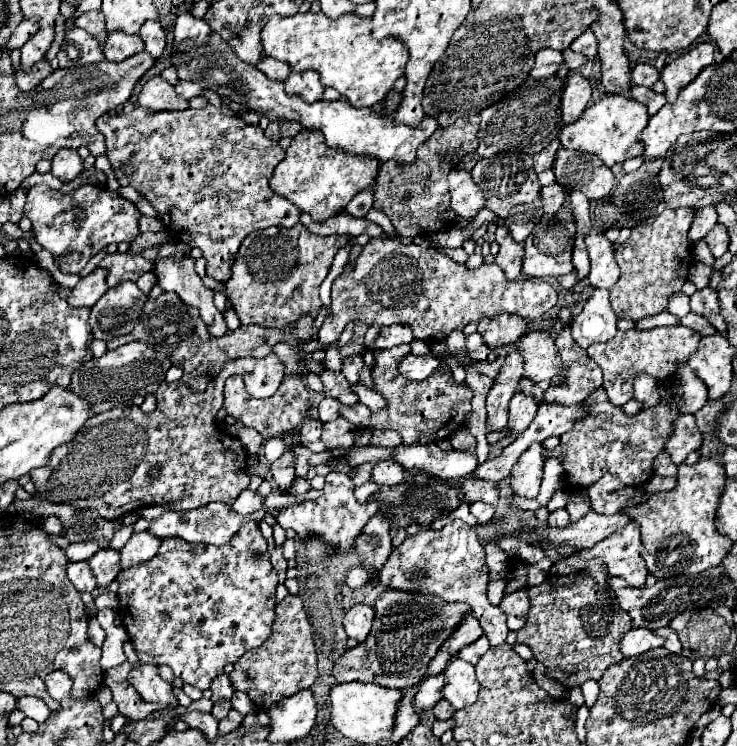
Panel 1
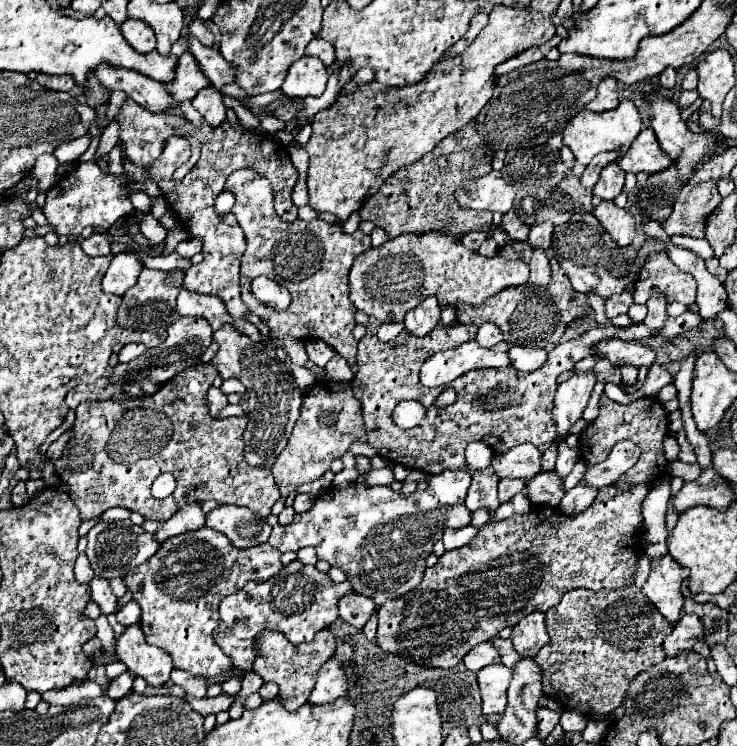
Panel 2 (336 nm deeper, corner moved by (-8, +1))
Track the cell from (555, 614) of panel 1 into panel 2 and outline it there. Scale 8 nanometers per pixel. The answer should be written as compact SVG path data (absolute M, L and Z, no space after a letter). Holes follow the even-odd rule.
M627 585L621 589L575 589L567 591L557 607L551 607L547 613L547 633L551 641L535 655L535 661L539 663L543 675L543 693L557 697L563 707L571 707L587 717L605 717L613 709L617 709L627 693L629 681L647 667L659 663L663 653L663 639L671 633L671 623L651 607L651 601L643 595L643 591L637 585Z

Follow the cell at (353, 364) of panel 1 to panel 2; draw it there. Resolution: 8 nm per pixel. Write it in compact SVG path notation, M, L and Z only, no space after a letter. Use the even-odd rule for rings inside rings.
M249 169L235 171L227 179L225 189L237 197L231 213L237 217L247 239L247 249L241 257L241 299L245 307L259 315L259 319L269 327L269 337L295 337L305 341L323 339L327 345L335 347L349 365L355 365L359 341L351 335L351 331L355 327L357 309L349 301L347 275L353 261L371 249L371 237L363 231L355 231L351 235L343 233L339 225L331 225L323 219L313 219L311 223L301 219L297 219L297 223L283 223L273 209L271 183ZM259 275L271 277L289 289L293 299L287 311L277 312L247 295L251 281Z

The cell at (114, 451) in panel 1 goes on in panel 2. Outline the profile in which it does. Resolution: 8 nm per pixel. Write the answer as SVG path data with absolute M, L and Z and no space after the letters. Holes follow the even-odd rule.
M199 363L175 379L163 383L159 391L151 397L123 399L123 401L83 401L75 409L73 435L63 449L63 455L55 461L55 473L69 485L69 495L81 511L81 519L89 521L99 517L111 507L125 507L129 511L141 513L145 519L155 519L159 523L167 521L185 503L201 503L213 499L219 505L233 503L255 511L259 517L267 517L271 507L279 501L279 489L275 487L273 475L267 467L251 467L245 461L243 433L249 419L247 416L231 416L219 421L209 415L205 405L207 389L211 387L217 371L213 363ZM169 471L177 479L177 489L167 499L155 499L151 495L151 485L155 477Z

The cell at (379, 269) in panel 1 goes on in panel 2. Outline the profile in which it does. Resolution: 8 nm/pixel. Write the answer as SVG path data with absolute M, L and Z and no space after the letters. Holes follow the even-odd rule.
M399 235L381 247L373 247L359 255L349 271L349 299L355 309L373 315L381 323L403 321L405 313L415 309L427 297L437 297L439 307L479 305L487 297L507 289L527 285L529 267L523 259L503 259L499 253L493 257L469 251L447 235Z

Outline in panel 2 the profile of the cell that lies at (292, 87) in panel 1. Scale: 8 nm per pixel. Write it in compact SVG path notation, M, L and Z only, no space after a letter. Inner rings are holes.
M301 57L289 67L281 91L289 97L319 97L327 85L327 67L317 57Z

